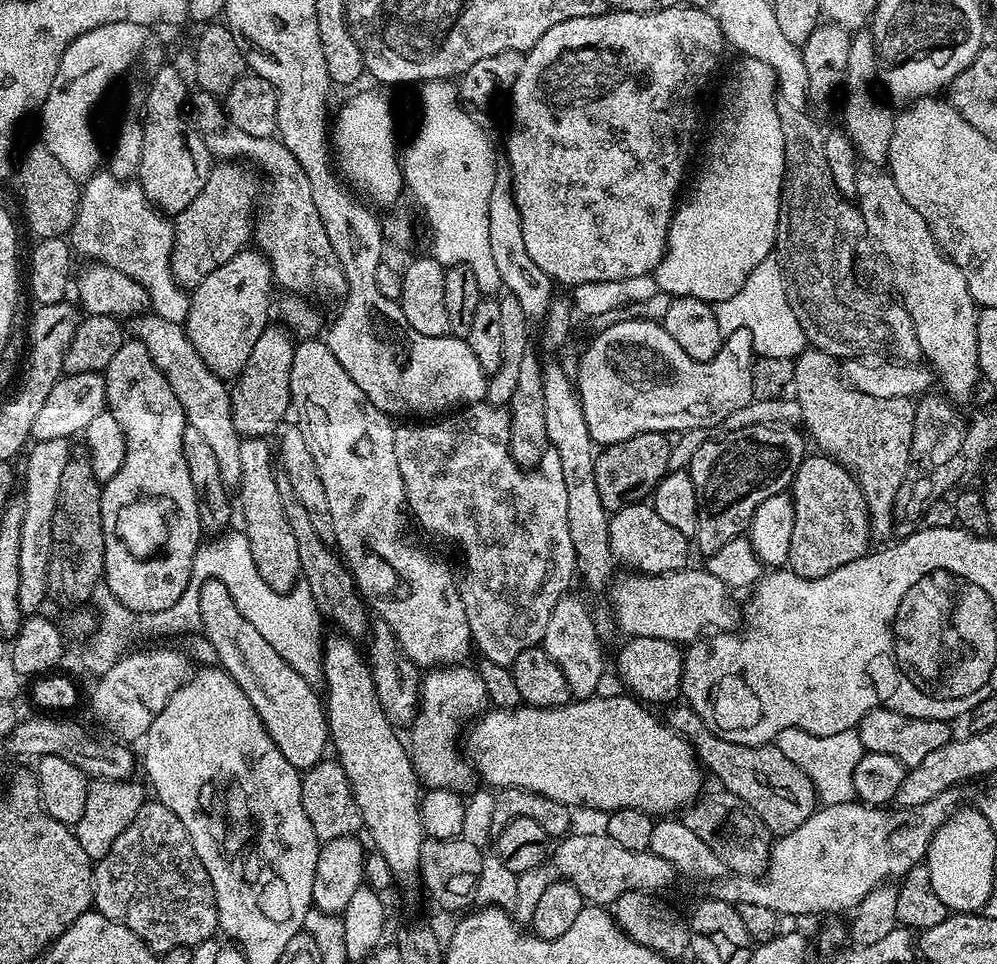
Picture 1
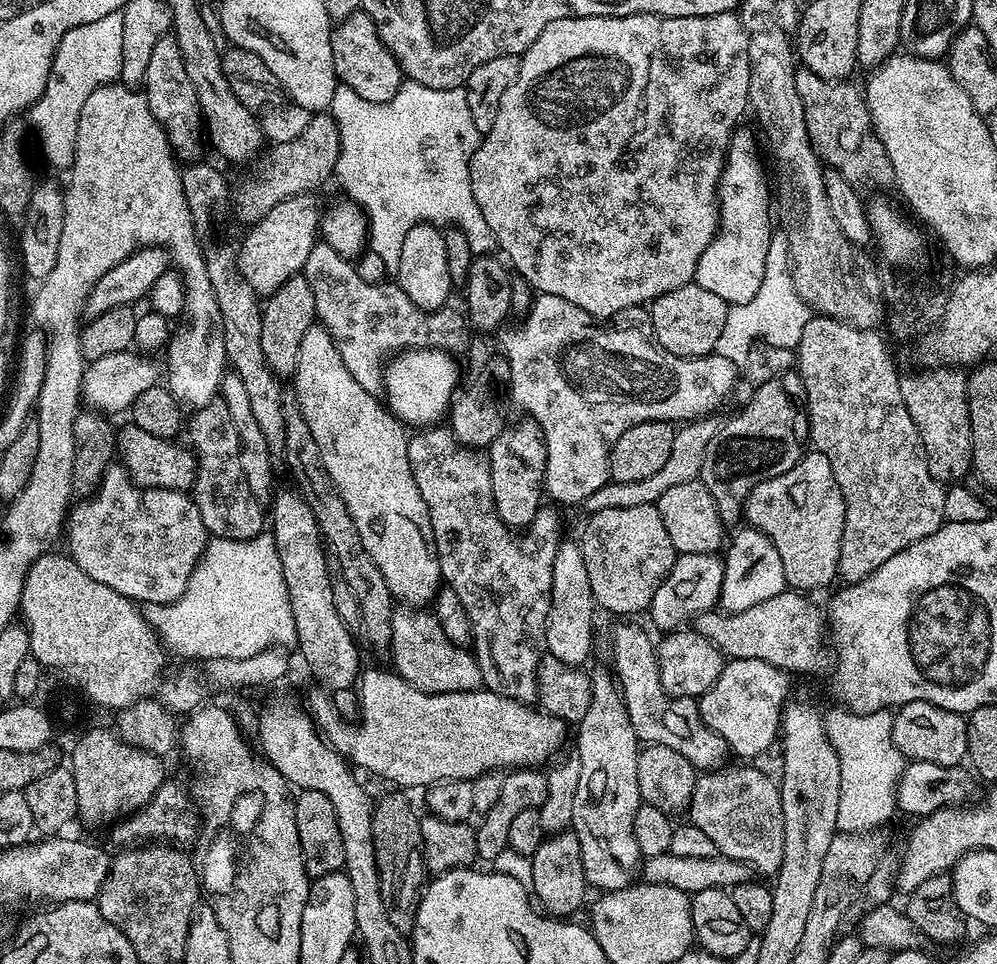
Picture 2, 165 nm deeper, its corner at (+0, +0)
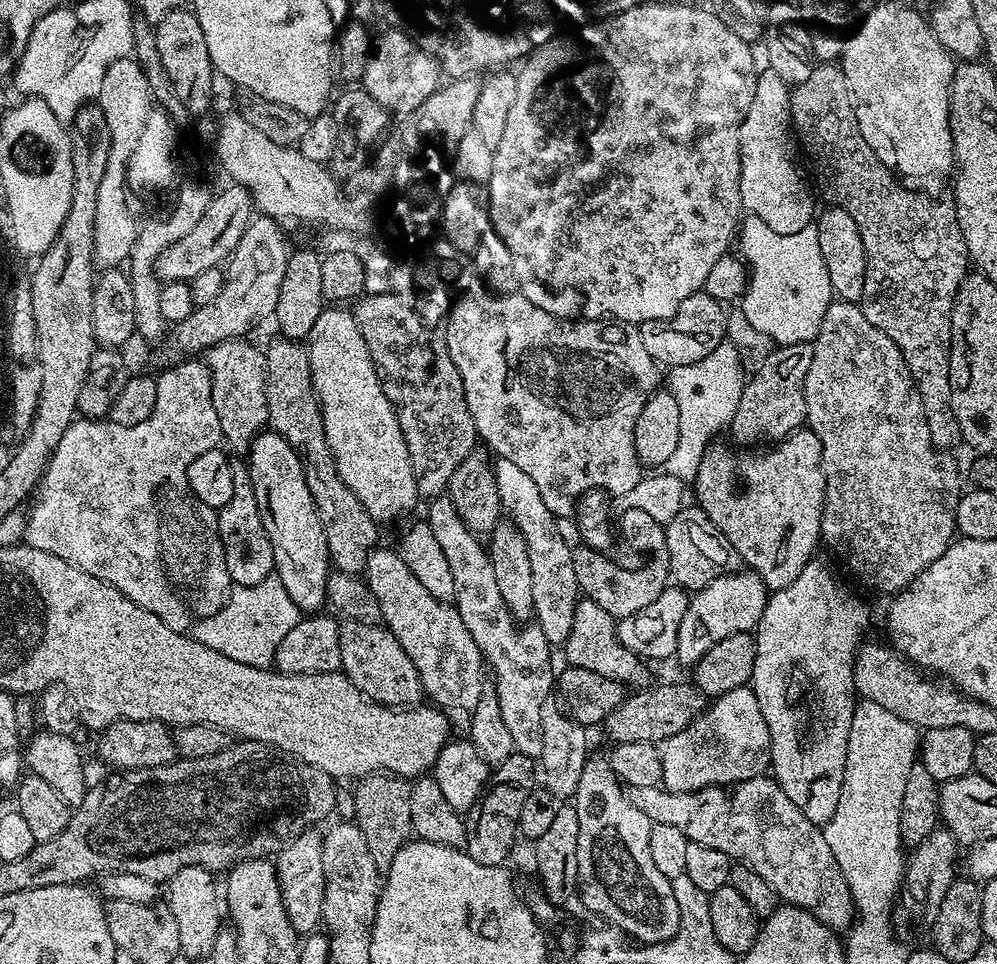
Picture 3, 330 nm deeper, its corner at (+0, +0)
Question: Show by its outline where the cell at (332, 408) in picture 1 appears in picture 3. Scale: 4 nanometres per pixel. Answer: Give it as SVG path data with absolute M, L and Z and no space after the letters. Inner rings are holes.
M328 306L322 314L318 314L318 322L314 322L314 330L310 330L306 341L312 389L322 410L322 422L326 430L326 446L330 446L330 454L334 458L334 466L338 466L338 474L350 490L366 506L366 510L377 522L396 520L404 516L418 501L414 470L410 466L410 450L406 446L406 438L398 426L396 411L386 398L376 373L374 362L370 358L370 350L362 338L362 330L352 317L351 311L344 306Z

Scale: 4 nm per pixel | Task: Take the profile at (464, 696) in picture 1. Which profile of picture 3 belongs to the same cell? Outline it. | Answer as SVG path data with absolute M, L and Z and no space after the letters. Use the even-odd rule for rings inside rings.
M395 547L373 548L362 579L377 599L383 626L398 638L398 646L410 654L410 662L414 662L420 675L424 696L441 709L457 708L463 714L471 713L472 708L478 706L478 698L482 698L486 663L458 610L451 603L434 598L434 594L410 574L410 566L402 562Z

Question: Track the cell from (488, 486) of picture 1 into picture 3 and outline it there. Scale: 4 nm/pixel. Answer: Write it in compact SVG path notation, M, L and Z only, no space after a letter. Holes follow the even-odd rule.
M436 498L428 508L426 523L434 530L446 562L454 574L454 607L459 617L470 631L470 636L480 650L498 694L502 720L514 740L514 750L526 754L533 760L539 759L542 752L541 707L551 699L556 682L556 672L552 670L549 643L540 627L526 624L522 627L514 620L506 602L498 592L494 580L489 549L479 544L477 533L471 532L456 513L456 507L447 498Z

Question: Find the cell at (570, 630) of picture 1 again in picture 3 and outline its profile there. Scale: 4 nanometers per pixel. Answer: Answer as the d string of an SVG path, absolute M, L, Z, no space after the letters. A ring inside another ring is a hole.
M497 459L494 467L501 505L505 509L512 508L511 523L521 532L529 551L534 576L534 624L541 628L552 646L563 646L568 642L574 626L574 610L582 596L574 574L573 547L558 534L557 517L548 509L546 502L542 502L542 494L538 494L538 486L534 486L530 474L525 474L509 460Z

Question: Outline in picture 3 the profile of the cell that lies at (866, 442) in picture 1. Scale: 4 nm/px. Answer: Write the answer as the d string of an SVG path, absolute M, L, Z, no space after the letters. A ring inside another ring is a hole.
M833 299L832 305L826 310L826 318L822 318L822 326L818 330L816 339L811 341L814 350L814 362L810 362L810 370L806 374L804 383L804 397L806 398L806 424L814 434L818 434L818 442L822 442L822 462L824 463L824 513L820 534L825 545L829 544L842 559L848 563L848 568L868 588L876 592L895 594L908 587L908 583L922 570L930 566L952 545L956 531L956 507L962 495L960 488L960 472L951 460L949 453L938 450L930 442L930 426L926 426L926 410L922 406L922 398L916 389L914 378L902 358L902 350L878 326L866 319L859 304L847 304L844 300Z

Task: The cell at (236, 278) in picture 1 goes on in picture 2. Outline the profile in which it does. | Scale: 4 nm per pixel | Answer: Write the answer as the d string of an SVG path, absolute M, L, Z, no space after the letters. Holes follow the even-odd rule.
M312 194L286 198L286 202L278 202L274 210L247 229L248 237L238 248L239 270L261 297L271 296L280 289L282 282L303 273L310 250L318 243L322 221L322 208L316 205L316 198Z

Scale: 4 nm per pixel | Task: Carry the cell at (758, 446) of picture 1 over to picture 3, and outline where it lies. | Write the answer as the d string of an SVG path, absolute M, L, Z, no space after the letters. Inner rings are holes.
M811 343L782 344L773 347L770 358L747 377L744 389L738 402L738 410L734 414L730 425L731 439L740 446L760 446L763 440L779 442L787 438L790 433L798 432L805 427L808 415L806 414L806 398L804 397L804 383L806 374L810 370L810 362L814 362L814 350Z

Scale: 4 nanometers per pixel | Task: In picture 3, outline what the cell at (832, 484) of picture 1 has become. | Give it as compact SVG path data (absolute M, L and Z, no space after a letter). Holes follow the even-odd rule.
M805 426L798 432L792 432L782 441L771 445L772 452L760 453L760 450L737 450L731 443L720 444L721 442L713 442L706 450L706 454L702 458L702 462L698 466L698 474L694 481L696 487L695 503L703 512L709 516L714 522L714 526L728 540L728 545L736 551L737 557L741 561L744 560L749 569L757 572L762 578L764 585L769 590L785 588L790 586L790 582L794 582L794 578L798 578L798 574L802 574L802 570L817 555L816 547L821 547L822 537L820 527L822 526L822 514L824 513L824 463L822 462L822 442L818 442L818 434L814 434L812 429Z

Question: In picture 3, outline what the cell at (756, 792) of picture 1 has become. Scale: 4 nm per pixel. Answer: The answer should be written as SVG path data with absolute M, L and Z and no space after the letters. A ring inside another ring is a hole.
M581 599L574 610L574 626L568 635L568 642L562 648L567 663L573 668L594 670L594 674L602 674L602 678L616 680L625 686L647 685L649 665L629 648L622 646L616 633L617 623L617 617L606 614L606 610L602 610L602 606L593 600Z

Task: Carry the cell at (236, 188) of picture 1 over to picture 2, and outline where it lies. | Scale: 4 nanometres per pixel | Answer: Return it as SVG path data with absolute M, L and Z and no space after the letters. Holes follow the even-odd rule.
M327 111L315 113L306 130L302 130L299 140L271 145L255 165L256 176L242 181L237 192L235 189L237 218L245 220L245 225L252 226L270 210L274 210L278 202L315 193L319 184L333 179L339 157L340 127Z

